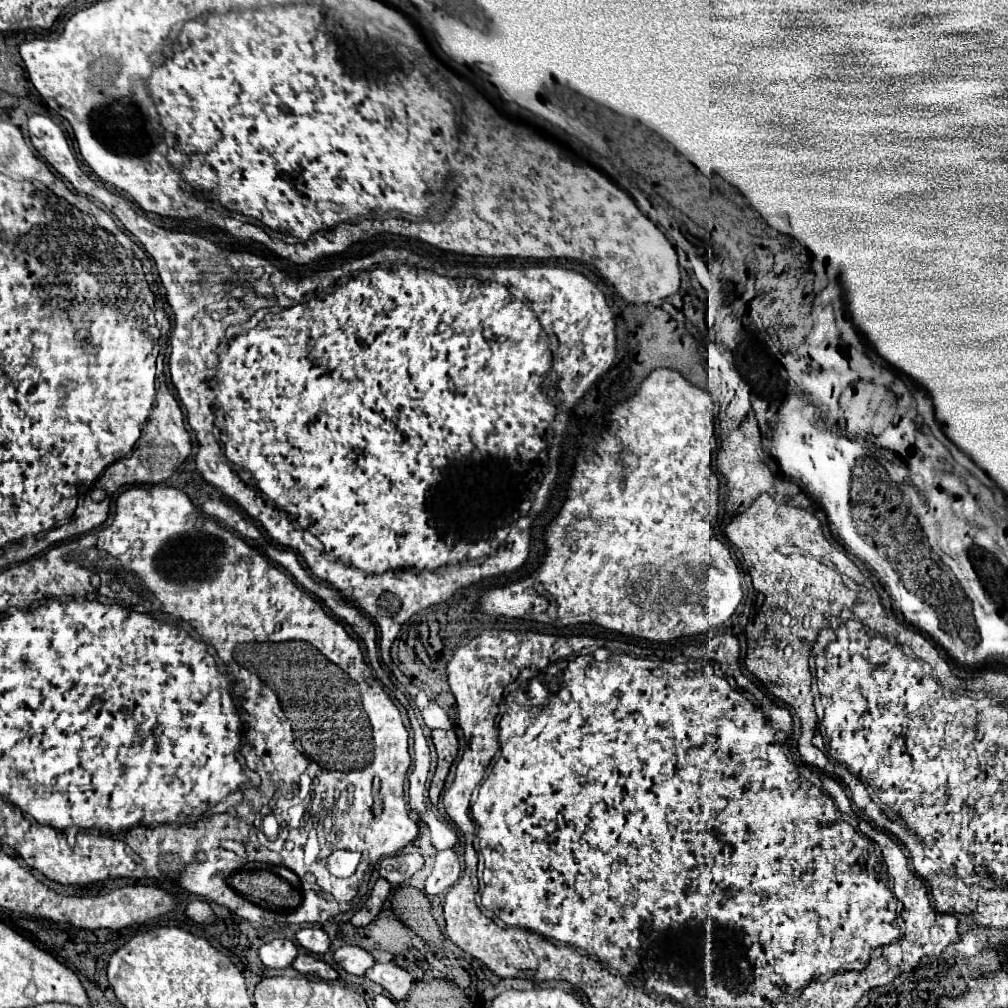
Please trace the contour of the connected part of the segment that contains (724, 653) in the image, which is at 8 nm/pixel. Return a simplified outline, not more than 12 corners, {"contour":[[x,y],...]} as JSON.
{"contour":[[724,637],[716,661],[724,675],[744,677],[738,667],[738,641]]}

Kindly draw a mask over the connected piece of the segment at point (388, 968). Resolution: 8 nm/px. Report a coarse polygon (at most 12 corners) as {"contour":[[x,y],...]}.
{"contour":[[376,963],[366,977],[382,985],[396,1001],[414,983],[396,963]]}

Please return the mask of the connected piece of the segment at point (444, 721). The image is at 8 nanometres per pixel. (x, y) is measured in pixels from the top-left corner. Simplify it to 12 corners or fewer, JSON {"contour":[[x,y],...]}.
{"contour":[[400,671],[396,679],[406,687],[430,729],[452,729],[446,711],[410,683]]}

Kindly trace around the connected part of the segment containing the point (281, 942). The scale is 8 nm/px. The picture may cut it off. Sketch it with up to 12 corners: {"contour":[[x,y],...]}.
{"contour":[[274,939],[260,947],[266,967],[290,967],[298,947],[288,939]]}

